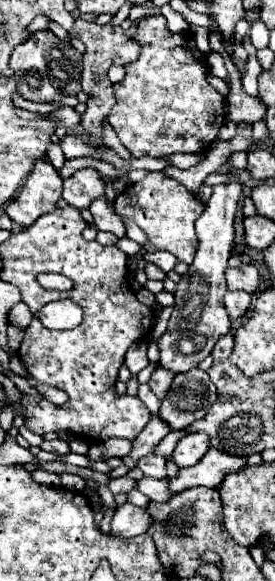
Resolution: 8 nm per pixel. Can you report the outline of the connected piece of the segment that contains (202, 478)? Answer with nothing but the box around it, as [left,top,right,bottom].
[169,448,247,494]

